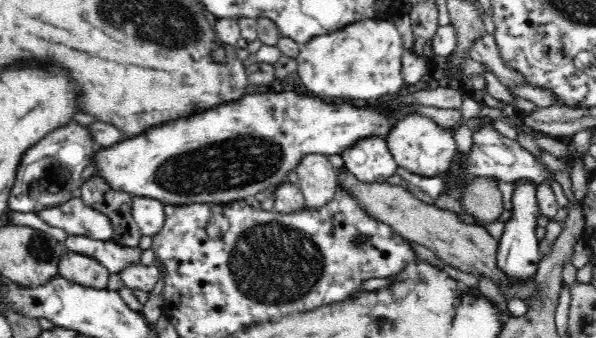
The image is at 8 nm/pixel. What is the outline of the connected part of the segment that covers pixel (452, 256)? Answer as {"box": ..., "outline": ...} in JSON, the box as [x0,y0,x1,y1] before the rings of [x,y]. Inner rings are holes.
{"box":[338,169,542,308],"outline":[[[341,169],[338,170],[338,180],[339,186],[344,186],[346,190],[352,191],[353,195],[357,196],[361,205],[368,210],[369,215],[389,224],[407,241],[413,241],[431,249],[437,257],[449,262],[449,265],[477,278],[489,278],[507,300],[517,298],[517,300],[523,300],[528,308],[531,308],[536,298],[542,294],[535,274],[525,279],[519,279],[519,277],[513,279],[507,271],[501,269],[497,262],[500,242],[498,238],[489,233],[487,226],[479,226],[476,223],[467,224],[461,220],[459,214],[443,210],[434,203],[421,201],[399,185],[391,186],[387,182],[365,185],[359,183],[353,174],[349,173],[349,170],[341,171]]]}

